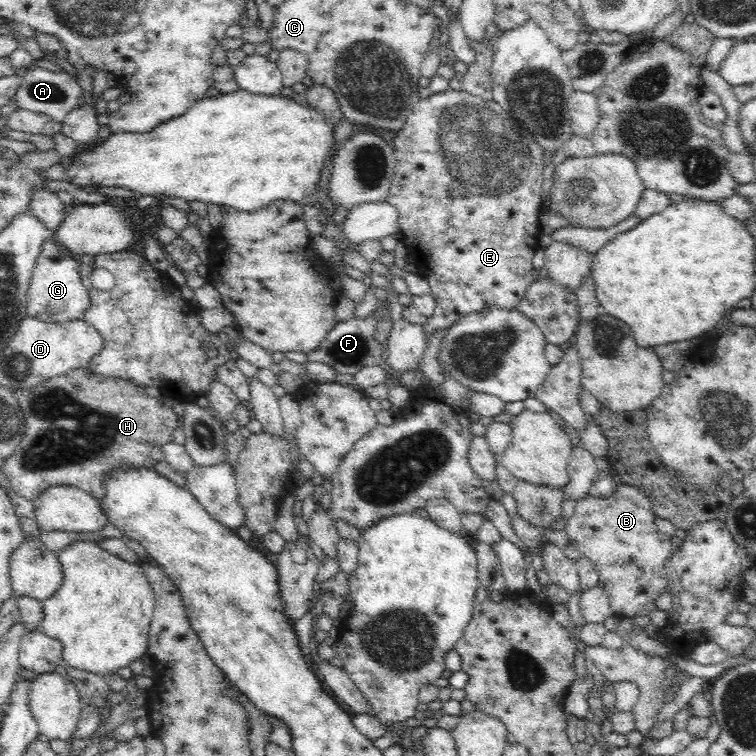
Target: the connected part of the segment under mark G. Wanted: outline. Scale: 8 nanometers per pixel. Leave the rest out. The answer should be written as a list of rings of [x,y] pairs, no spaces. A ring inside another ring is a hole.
[[[54,242],[44,244],[25,296],[26,314],[46,323],[60,324],[66,321],[83,320],[91,306],[89,292],[81,280],[80,260]]]

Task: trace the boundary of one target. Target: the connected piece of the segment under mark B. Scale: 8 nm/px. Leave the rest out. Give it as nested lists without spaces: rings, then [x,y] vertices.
[[[621,485],[611,497],[584,497],[574,506],[565,532],[568,544],[574,545],[588,558],[598,573],[598,587],[602,587],[613,616],[648,616],[658,609],[656,600],[662,592],[671,594],[667,562],[676,551],[671,538],[659,532],[650,499],[638,489]]]

